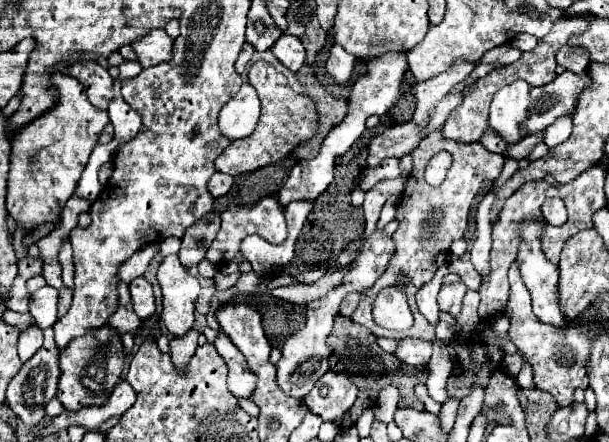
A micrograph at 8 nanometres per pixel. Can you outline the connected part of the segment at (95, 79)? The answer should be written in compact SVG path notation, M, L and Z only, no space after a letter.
M77 63L69 69L69 75L75 77L87 91L89 101L99 107L99 109L107 109L109 101L113 99L113 77L109 75L109 71L105 67L101 67L99 63Z

